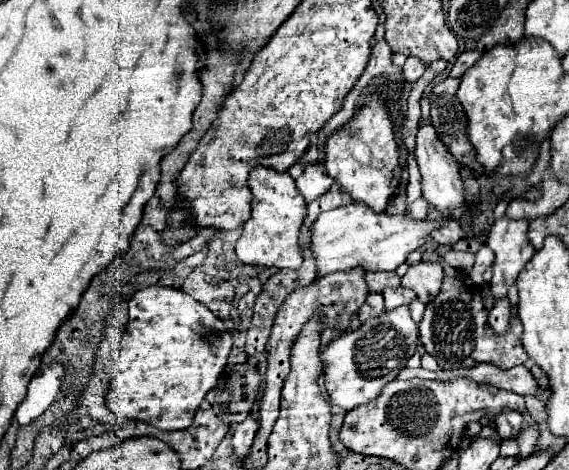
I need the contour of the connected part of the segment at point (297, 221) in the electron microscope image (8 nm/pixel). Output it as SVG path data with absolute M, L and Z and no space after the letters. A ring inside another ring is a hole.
M255 167L249 173L249 189L253 193L253 213L251 219L245 223L235 247L239 261L253 267L299 269L303 263L299 231L307 217L307 203L297 193L295 181L289 173L277 173L269 167Z

